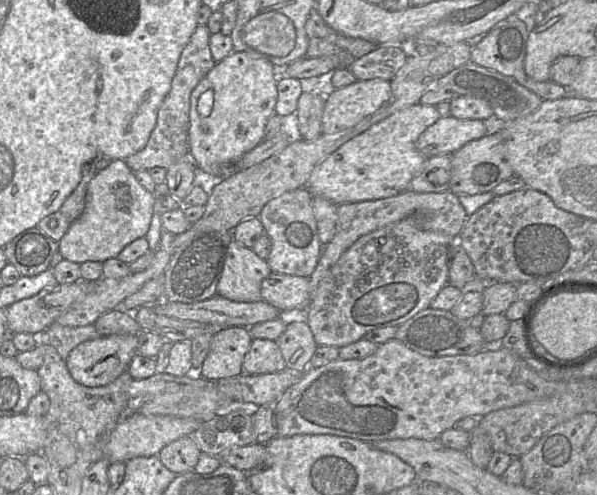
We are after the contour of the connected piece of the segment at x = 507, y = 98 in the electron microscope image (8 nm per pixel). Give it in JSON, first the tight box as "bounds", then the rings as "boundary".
{"bounds":[420,60,543,122],"boundary":[[[471,60],[440,78],[420,98],[420,104],[436,106],[461,96],[485,100],[493,110],[494,119],[509,122],[535,112],[543,100],[534,92],[520,85],[513,78],[473,63]]]}

